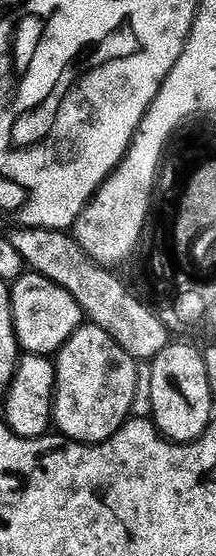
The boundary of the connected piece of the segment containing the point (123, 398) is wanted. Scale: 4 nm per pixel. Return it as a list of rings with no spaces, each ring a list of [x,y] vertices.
[[[84,325],[73,333],[73,337],[57,353],[55,359],[55,406],[53,408],[53,427],[64,439],[72,443],[103,443],[123,428],[132,414],[135,394],[139,391],[139,371],[136,360],[125,353],[105,333],[105,329],[94,325]]]

